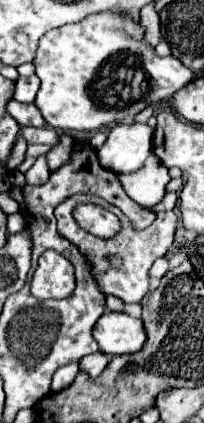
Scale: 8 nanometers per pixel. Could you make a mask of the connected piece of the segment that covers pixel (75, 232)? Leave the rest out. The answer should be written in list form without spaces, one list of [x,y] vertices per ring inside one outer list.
[[[73,194],[69,196],[65,202],[61,202],[57,208],[55,208],[55,218],[57,218],[57,230],[61,236],[65,236],[69,242],[73,242],[79,252],[87,258],[89,266],[91,266],[91,272],[93,272],[93,278],[97,280],[97,286],[99,290],[105,294],[105,296],[117,296],[119,300],[123,300],[125,304],[139,304],[143,302],[143,298],[149,296],[149,270],[151,270],[151,264],[155,262],[155,258],[159,256],[165,256],[169,252],[169,248],[173,246],[173,236],[175,236],[175,228],[177,228],[177,214],[173,210],[169,212],[159,212],[159,216],[155,218],[155,222],[137,232],[131,224],[129,224],[129,218],[117,210],[115,207],[115,213],[121,220],[121,226],[123,226],[123,232],[119,232],[117,236],[109,238],[109,240],[103,240],[103,238],[97,238],[89,232],[83,232],[75,220],[73,220],[73,208],[79,205],[79,202],[93,202],[93,204],[100,205],[104,208],[109,207],[109,203],[99,198],[99,196],[93,196],[93,194]]]

